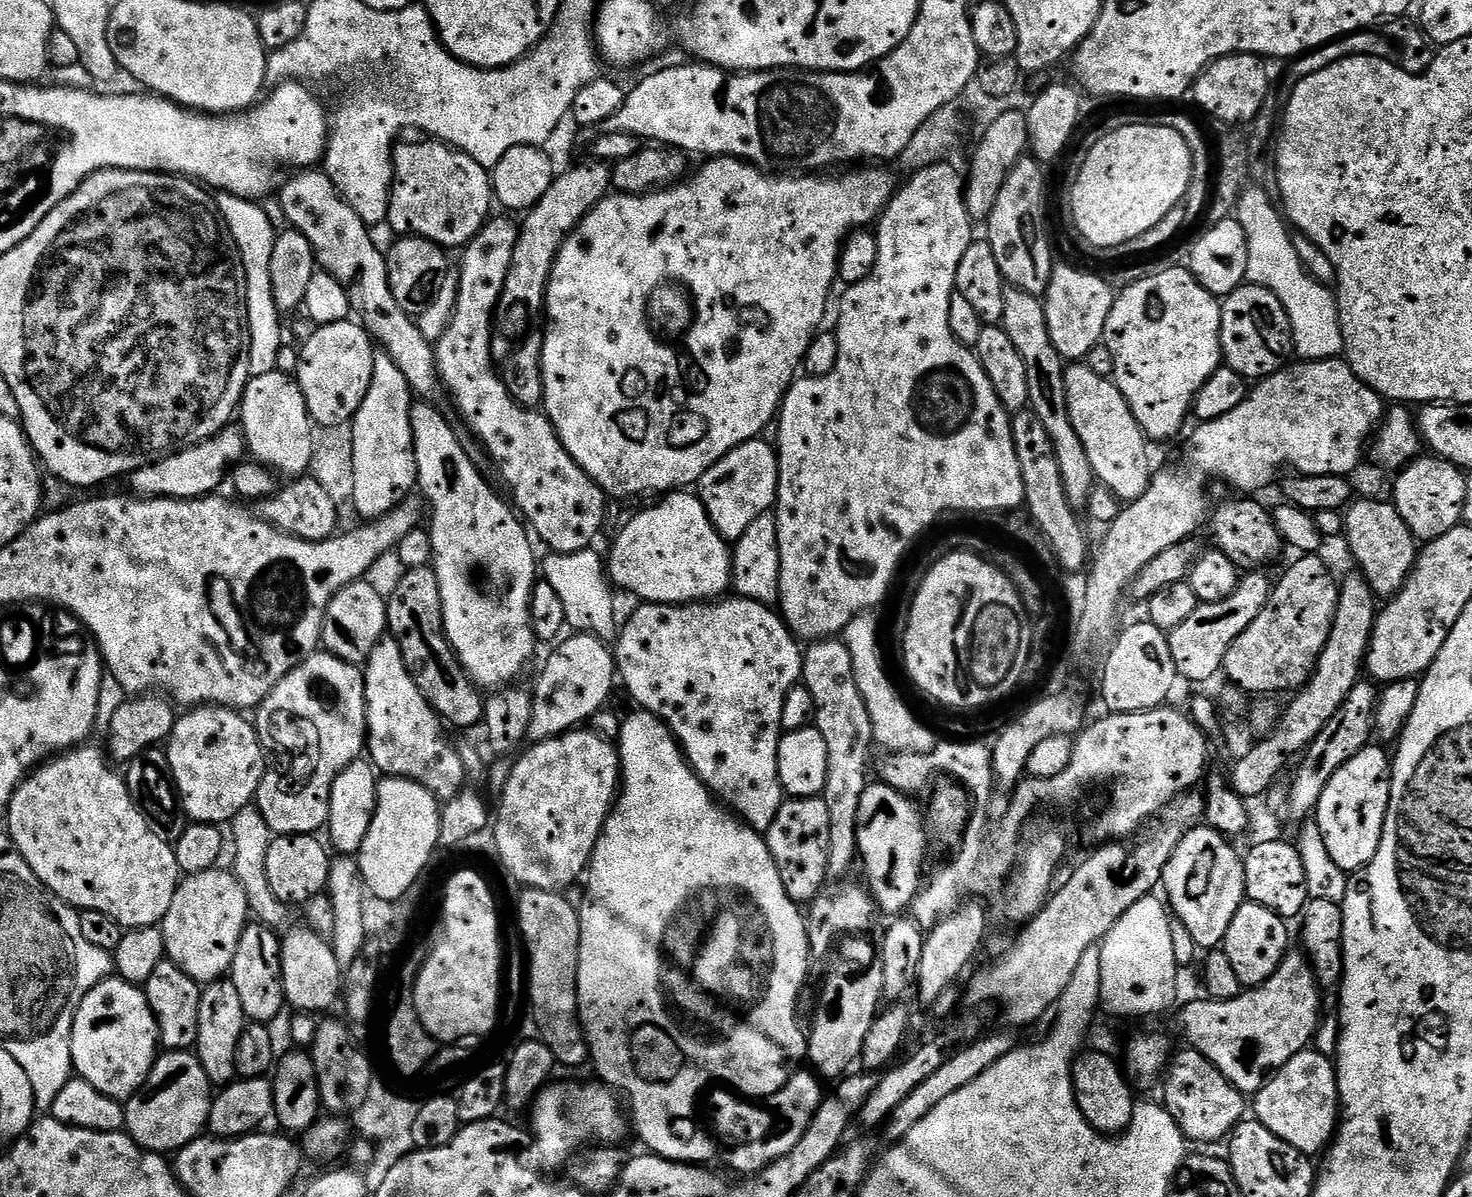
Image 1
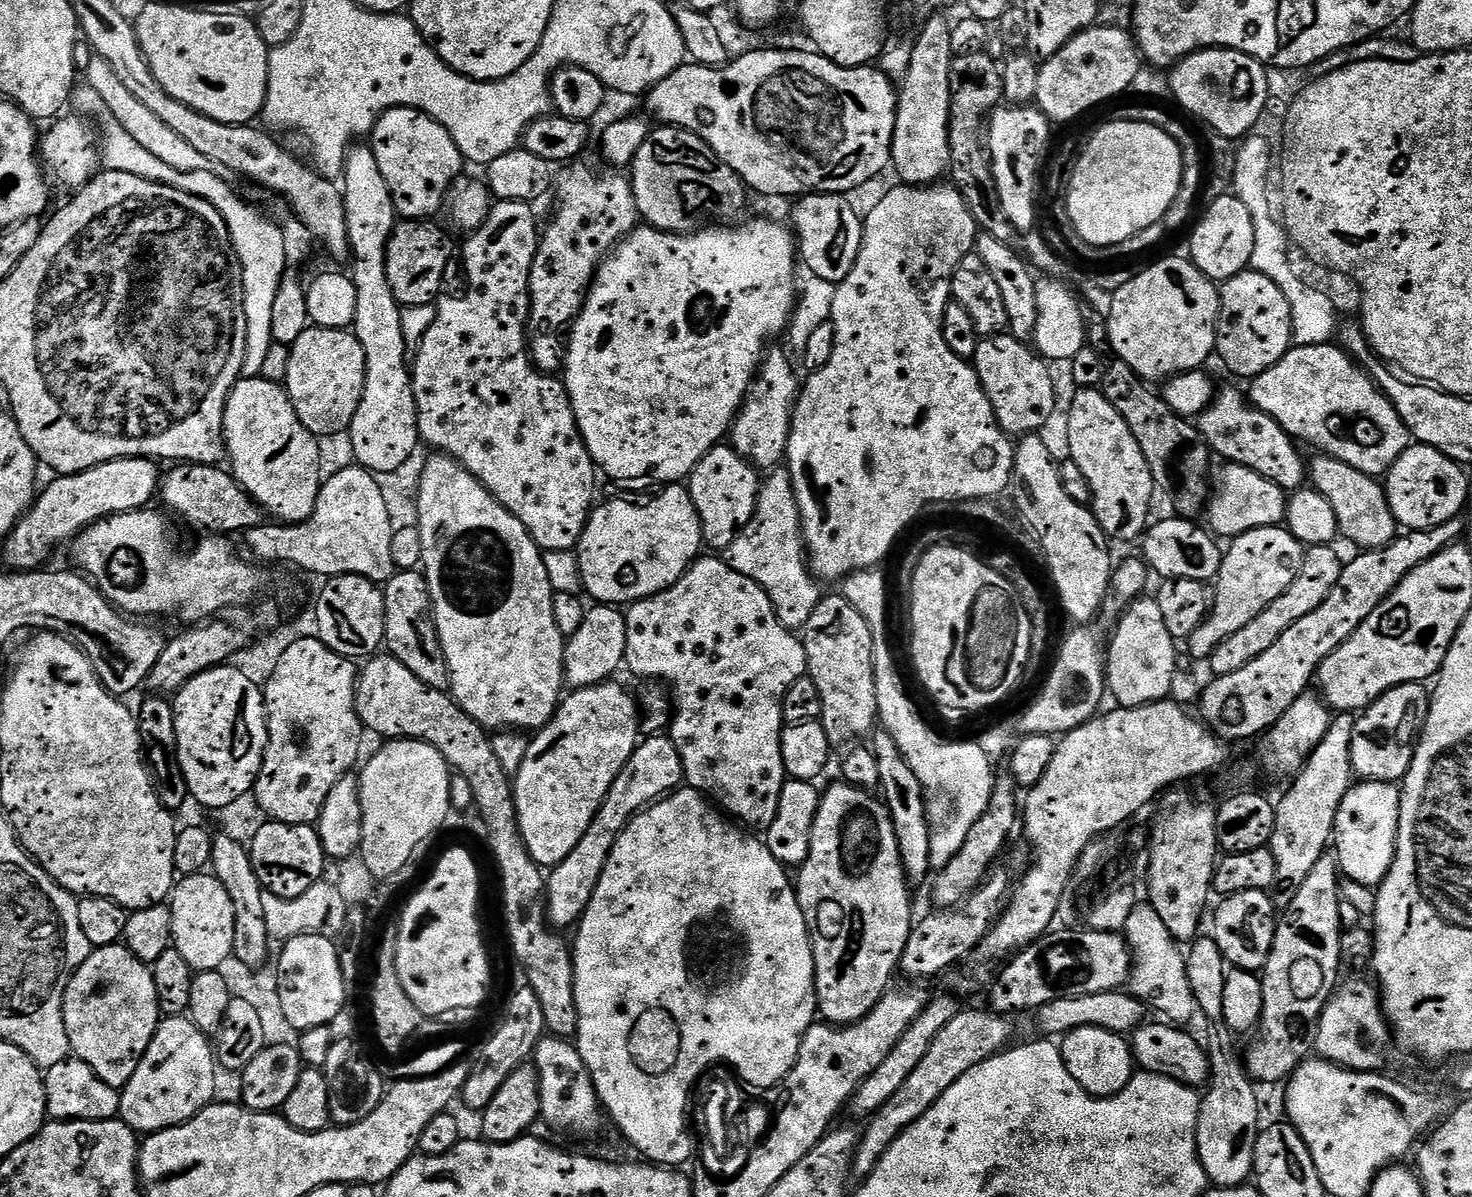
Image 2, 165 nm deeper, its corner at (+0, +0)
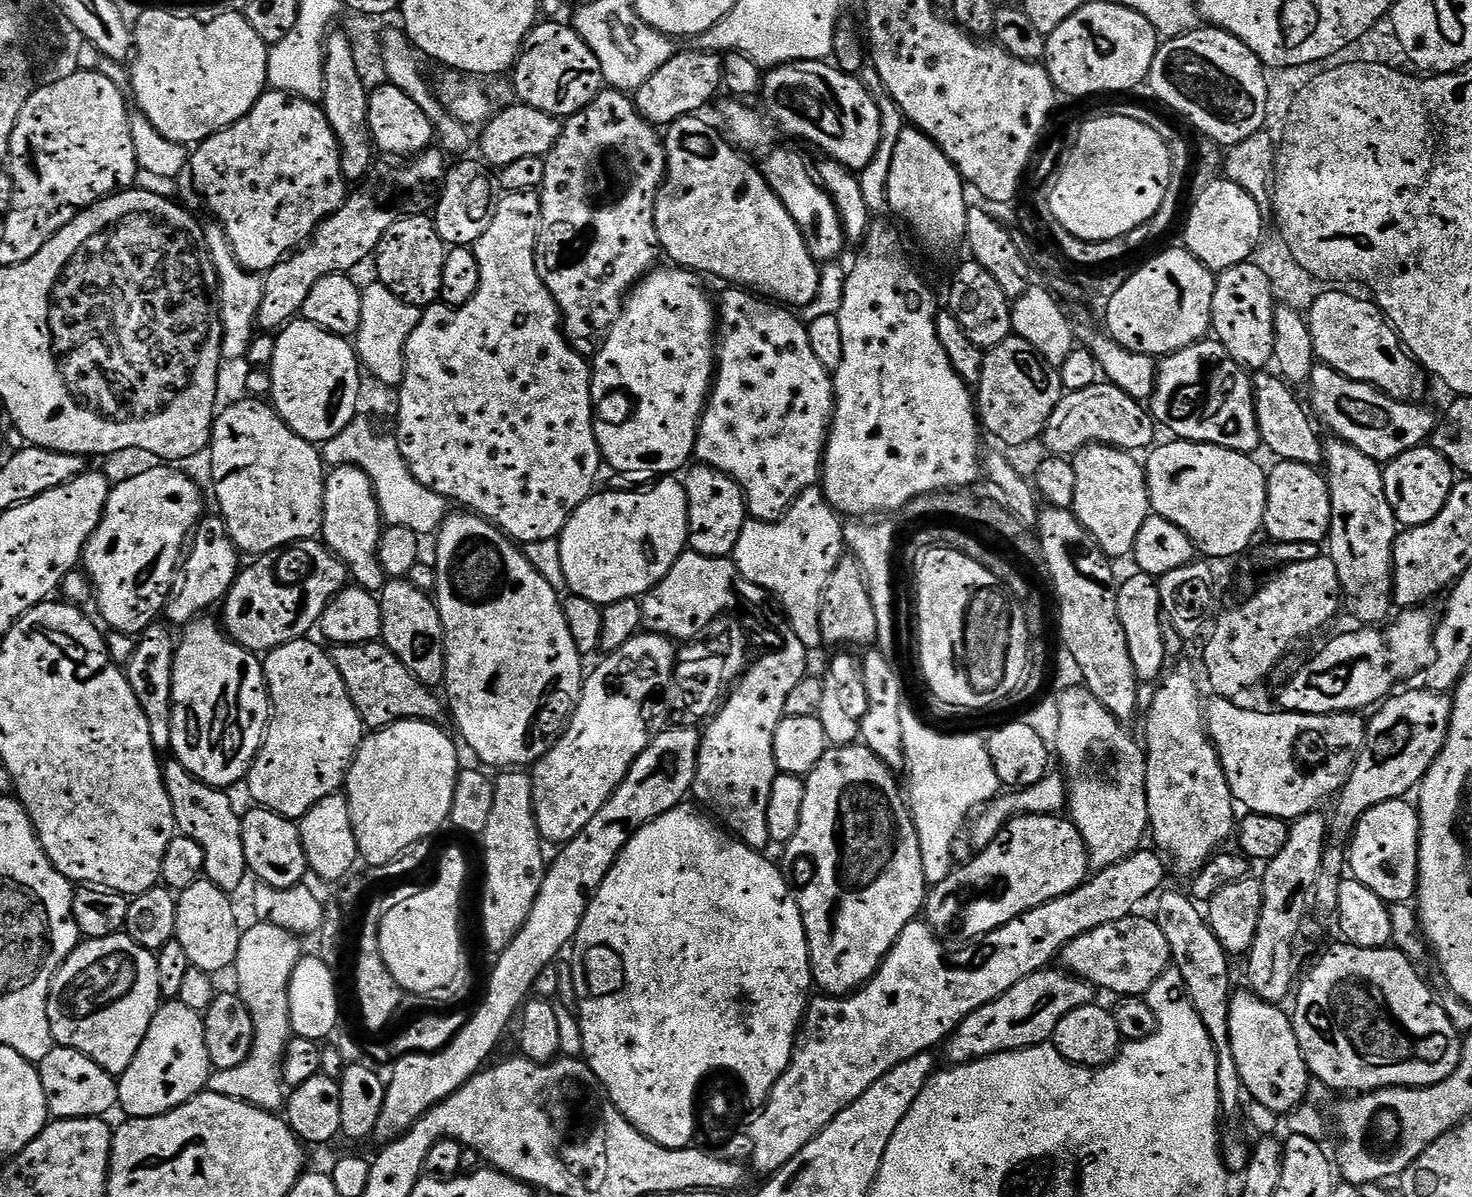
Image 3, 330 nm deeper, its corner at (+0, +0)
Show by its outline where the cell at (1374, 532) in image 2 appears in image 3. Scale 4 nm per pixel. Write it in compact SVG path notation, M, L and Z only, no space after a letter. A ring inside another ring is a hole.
M1260 370L1255 373L1254 399L1261 445L1265 449L1268 447L1276 455L1277 461L1293 460L1299 464L1319 465L1322 460L1322 436L1316 433L1317 425L1309 409L1305 405L1304 409L1296 401L1292 391L1294 391L1293 385L1275 371Z

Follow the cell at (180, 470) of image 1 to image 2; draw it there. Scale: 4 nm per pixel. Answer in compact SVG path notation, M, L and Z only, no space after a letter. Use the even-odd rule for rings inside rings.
M124 456L120 460L111 460L110 462L102 462L98 466L94 466L90 470L82 470L78 474L70 474L69 476L61 476L57 475L55 477L56 481L53 482L52 485L49 486L48 489L41 491L39 495L37 495L36 499L32 501L31 508L28 509L27 512L24 513L24 516L18 523L14 526L14 530L9 534L7 540L3 541L2 548L4 548L4 560L9 569L12 570L40 570L45 567L44 564L48 559L52 556L52 551L55 548L60 548L64 543L67 545L69 542L75 541L76 537L80 535L80 533L90 527L92 524L98 523L100 520L105 520L107 516L117 516L118 514L122 514L123 512L139 512L142 508L147 508L153 502L152 499L157 499L158 489L162 483L162 471L160 472L161 465L157 463L155 459L152 458L141 458L138 456Z

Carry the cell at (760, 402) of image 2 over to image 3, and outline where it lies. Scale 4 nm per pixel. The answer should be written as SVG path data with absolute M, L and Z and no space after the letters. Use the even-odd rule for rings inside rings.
M739 286L725 287L725 292L718 296L718 347L716 349L717 365L714 369L714 383L710 389L704 415L700 417L700 429L696 432L695 459L708 464L714 470L726 474L744 492L744 501L748 503L748 515L754 520L777 520L788 513L788 507L800 497L802 490L813 487L821 479L824 463L824 447L828 444L828 434L832 427L832 413L836 411L836 393L834 380L829 369L818 362L814 349L810 347L808 329L795 311L763 299Z

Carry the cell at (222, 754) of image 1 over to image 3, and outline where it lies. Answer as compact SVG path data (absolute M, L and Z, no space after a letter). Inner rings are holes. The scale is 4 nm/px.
M197 618L183 629L184 637L178 640L176 644L176 657L172 667L172 747L171 755L194 778L198 778L204 784L209 784L211 788L227 790L232 784L245 779L249 770L252 769L252 763L256 761L256 755L260 753L260 748L264 744L264 737L268 730L268 721L270 719L270 701L268 699L268 684L264 680L264 665L261 657L255 652L247 652L241 644L232 641L232 637L222 631L221 625L216 624L209 618Z

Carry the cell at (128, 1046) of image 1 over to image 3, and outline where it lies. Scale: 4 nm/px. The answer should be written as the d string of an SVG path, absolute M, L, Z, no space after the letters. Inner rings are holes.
M126 934L85 939L66 958L50 986L52 1039L59 1047L86 1054L118 1078L134 1062L134 1054L138 1054L161 1003L155 952L138 946Z

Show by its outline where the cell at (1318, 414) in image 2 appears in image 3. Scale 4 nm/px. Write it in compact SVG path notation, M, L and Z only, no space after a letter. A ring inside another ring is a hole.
M1327 366L1313 369L1311 386L1310 408L1318 420L1320 415L1319 423L1324 423L1333 437L1344 440L1379 462L1393 460L1411 448L1421 447L1431 437L1438 423L1438 416L1428 408L1420 408L1424 406L1419 403L1391 400L1380 389L1341 376Z

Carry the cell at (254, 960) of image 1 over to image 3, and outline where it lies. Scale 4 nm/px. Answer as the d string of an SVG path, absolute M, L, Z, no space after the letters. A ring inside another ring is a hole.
M174 758L163 765L162 771L164 785L170 794L170 806L174 806L179 835L194 838L194 842L204 848L204 876L207 880L224 892L236 894L249 871L246 849L242 847L241 816L234 812L227 791L202 783Z

